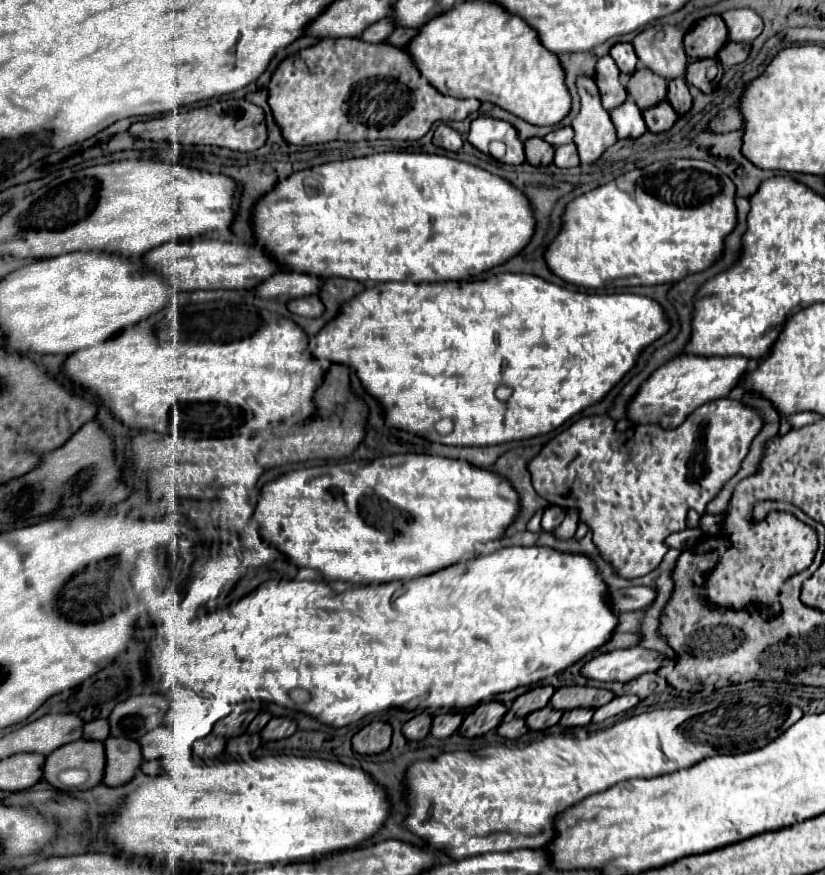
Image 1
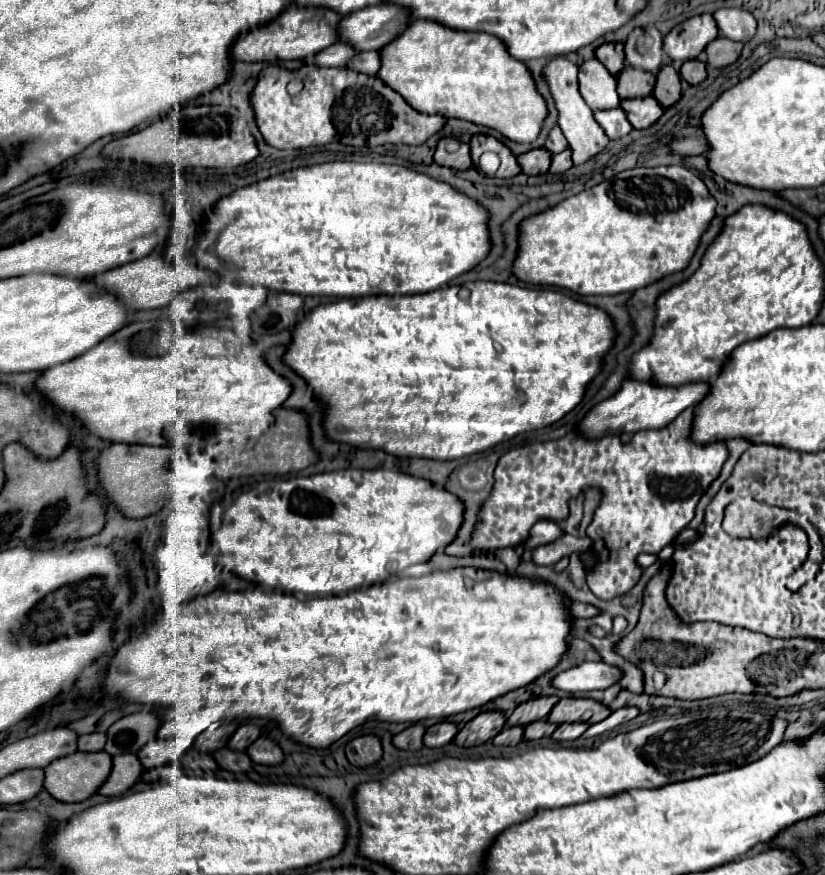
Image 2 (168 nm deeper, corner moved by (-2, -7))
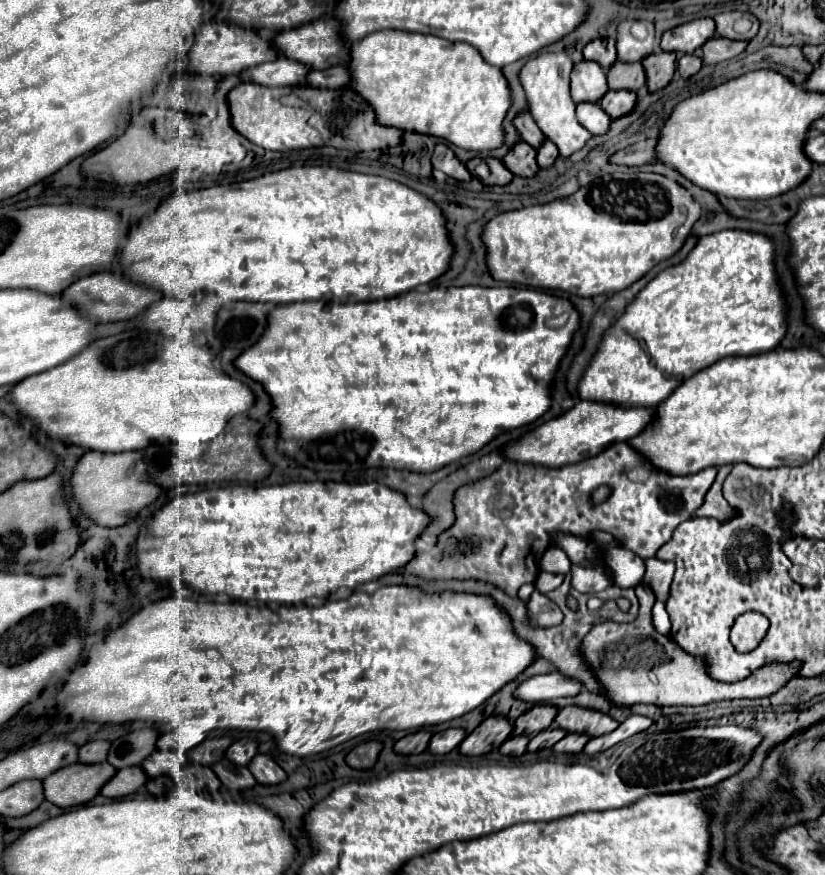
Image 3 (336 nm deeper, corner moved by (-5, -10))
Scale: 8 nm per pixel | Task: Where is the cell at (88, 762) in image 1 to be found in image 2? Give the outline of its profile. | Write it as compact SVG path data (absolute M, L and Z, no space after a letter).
M74 752L74 756L64 756L62 760L54 760L54 764L50 764L50 768L44 768L44 774L46 774L44 788L60 802L82 802L98 792L102 782L108 778L110 770L112 770L112 756L110 754L106 754L106 752Z

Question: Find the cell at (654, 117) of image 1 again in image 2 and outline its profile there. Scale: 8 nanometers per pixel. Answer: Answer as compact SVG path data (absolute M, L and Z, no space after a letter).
M654 96L620 100L620 108L626 112L626 118L628 118L628 122L634 128L648 128L648 126L652 126L664 112L662 106L654 100Z

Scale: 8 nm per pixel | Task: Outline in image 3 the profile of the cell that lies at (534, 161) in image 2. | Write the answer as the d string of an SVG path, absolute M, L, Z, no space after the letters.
M517 143L509 155L503 157L505 167L519 177L535 177L539 171L537 165L537 149L529 147L529 143Z

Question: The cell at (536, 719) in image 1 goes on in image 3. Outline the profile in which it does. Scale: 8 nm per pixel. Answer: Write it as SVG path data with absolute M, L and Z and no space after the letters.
M549 727L541 733L537 733L531 741L529 741L529 751L537 751L537 749L545 749L545 747L553 747L559 739L563 739L565 731L561 731L559 727Z

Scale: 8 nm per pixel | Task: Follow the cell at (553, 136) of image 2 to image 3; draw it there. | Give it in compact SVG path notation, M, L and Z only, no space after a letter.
M529 113L519 115L519 117L515 119L515 125L519 127L519 131L521 131L523 139L525 139L529 145L533 145L535 149L537 149L537 147L541 147L541 143L547 139L547 137L543 135L543 131L539 131L537 123L533 121L533 117L531 117Z

